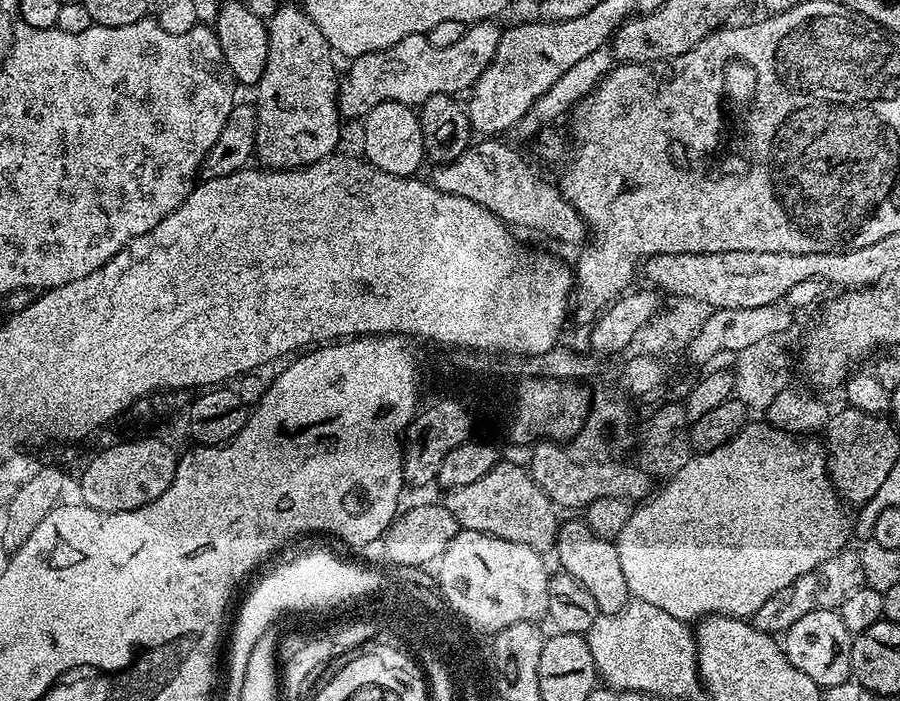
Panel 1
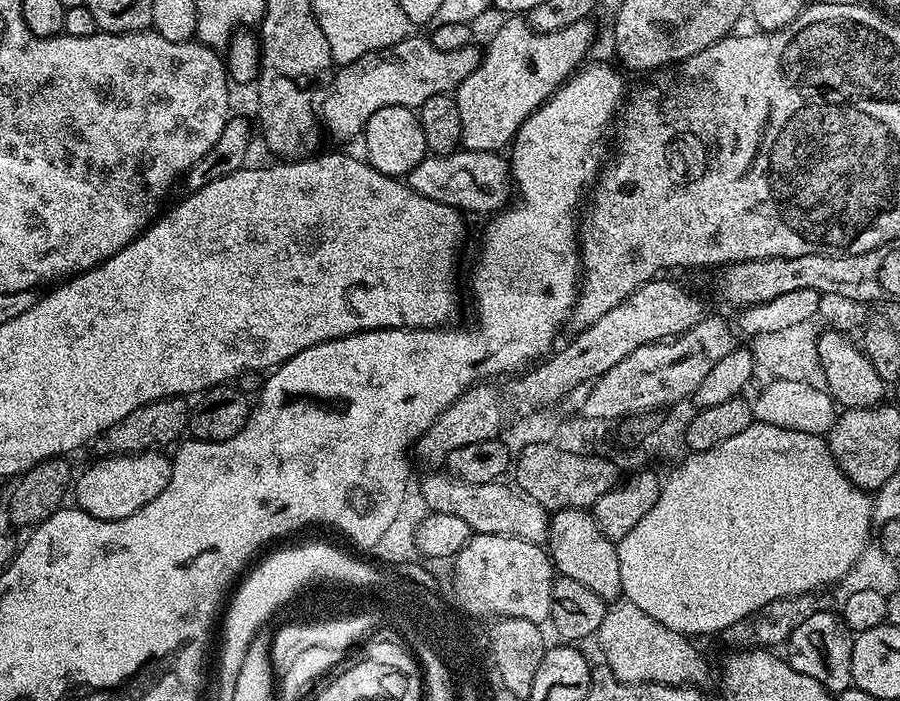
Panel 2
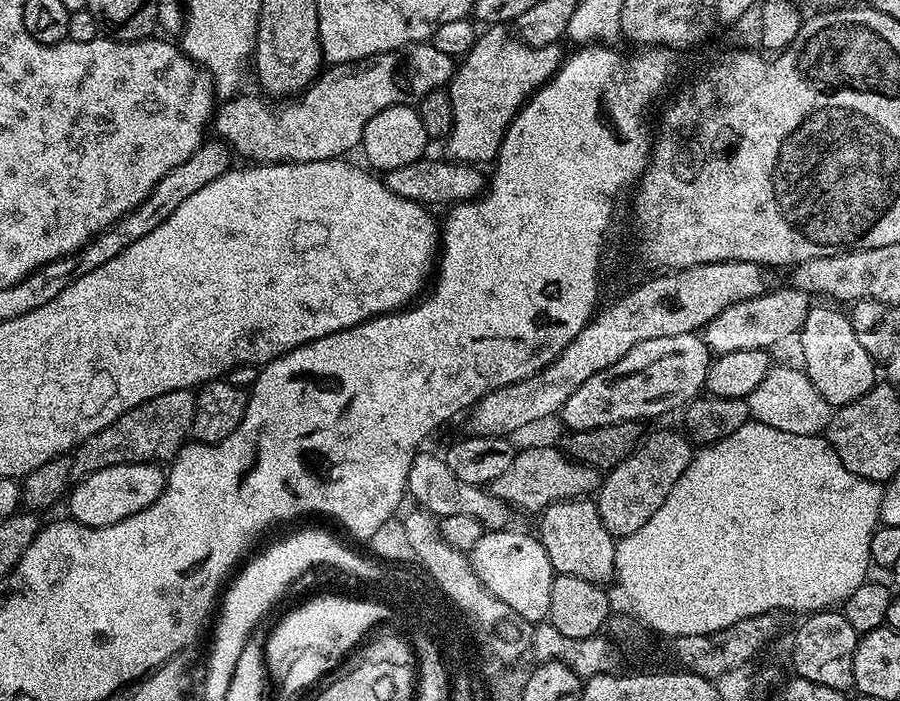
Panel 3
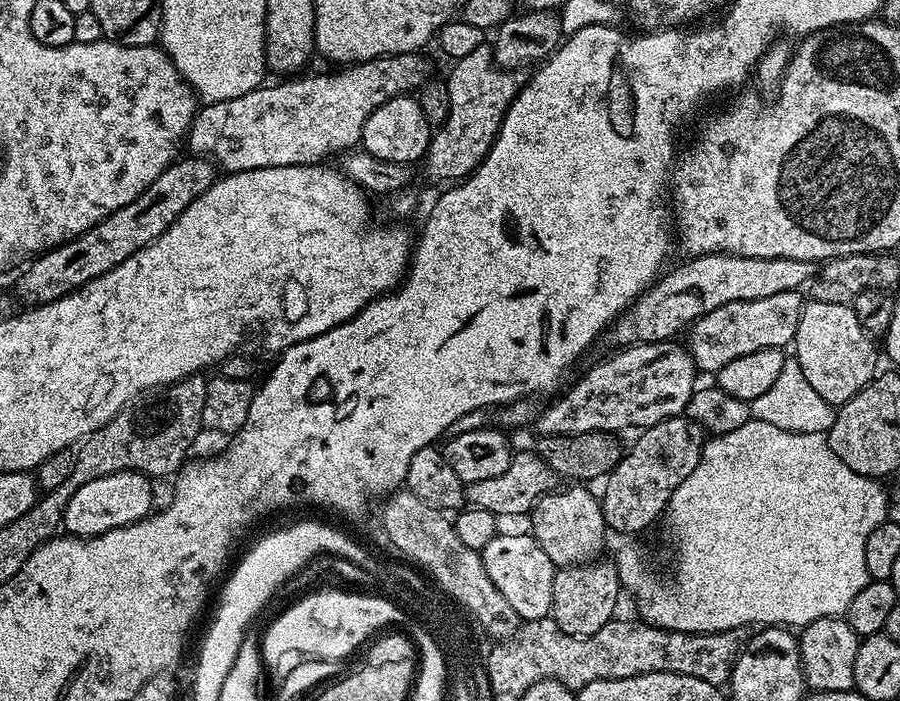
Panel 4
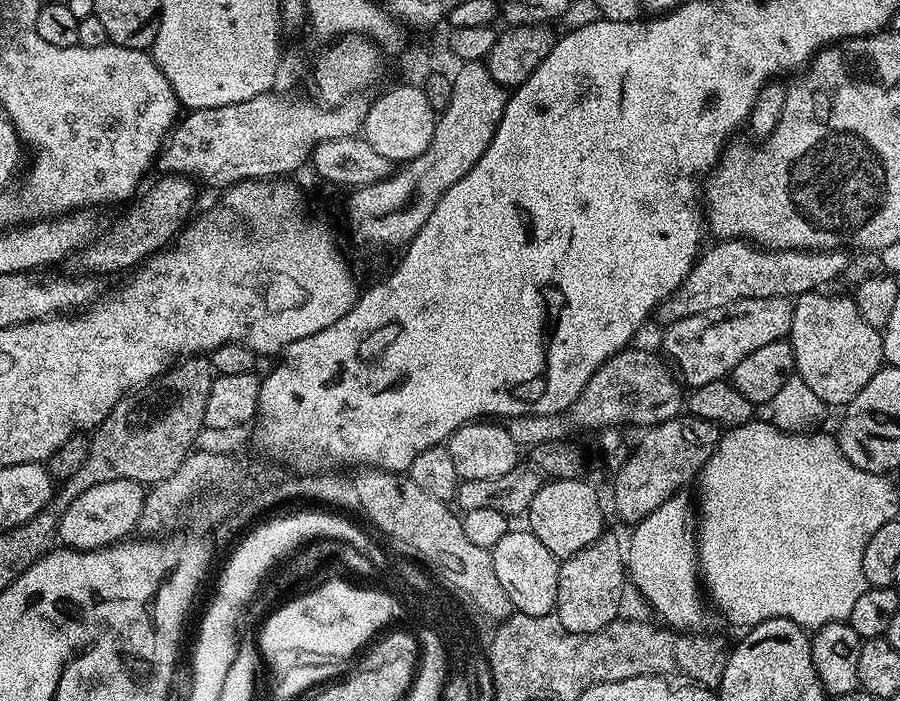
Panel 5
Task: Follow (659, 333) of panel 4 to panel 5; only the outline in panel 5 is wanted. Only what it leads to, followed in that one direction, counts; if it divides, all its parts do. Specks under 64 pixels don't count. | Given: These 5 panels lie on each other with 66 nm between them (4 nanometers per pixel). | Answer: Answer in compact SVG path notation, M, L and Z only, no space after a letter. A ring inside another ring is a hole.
M724 238L712 249L703 251L690 270L690 274L660 305L658 316L671 325L676 320L690 318L704 310L738 302L742 299L762 299L784 296L795 298L804 292L814 292L828 286L848 268L848 255L844 250L810 252L798 248L773 250L739 238Z

